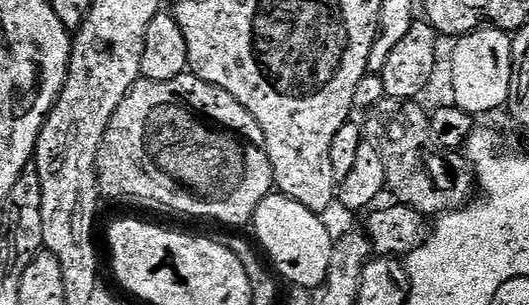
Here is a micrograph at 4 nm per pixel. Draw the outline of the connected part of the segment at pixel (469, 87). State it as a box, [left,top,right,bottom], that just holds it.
[450,26,512,114]

